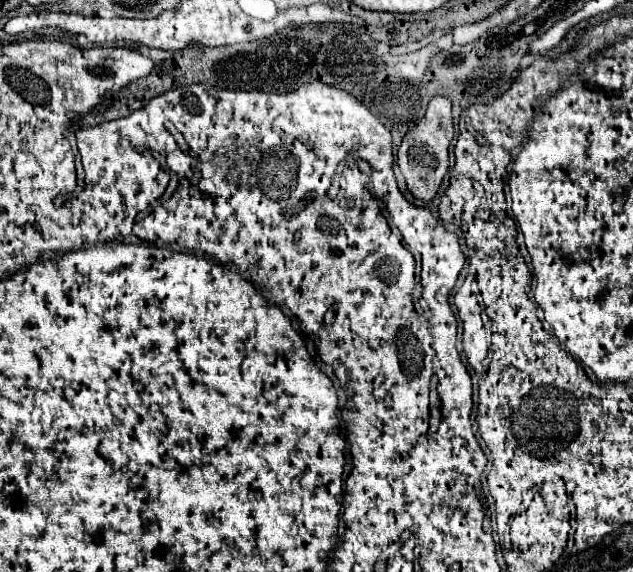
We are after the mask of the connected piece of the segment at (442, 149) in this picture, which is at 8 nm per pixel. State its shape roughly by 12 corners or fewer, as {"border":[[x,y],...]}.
{"border":[[428,103],[398,147],[408,191],[432,201],[448,171],[452,103]]}

